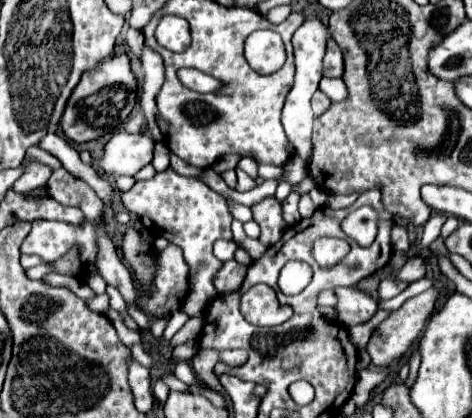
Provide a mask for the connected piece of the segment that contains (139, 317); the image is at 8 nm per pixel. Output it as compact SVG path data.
M127 305L128 314L141 329L150 329L150 317L134 305Z

